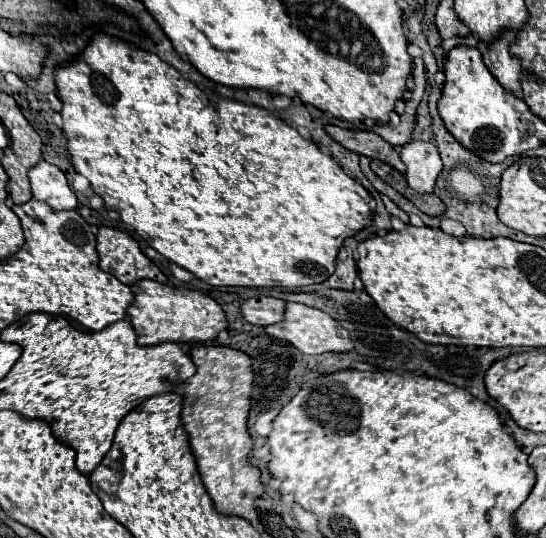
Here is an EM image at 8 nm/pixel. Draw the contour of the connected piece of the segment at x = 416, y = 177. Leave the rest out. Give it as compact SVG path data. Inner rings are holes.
M410 140L400 148L402 162L406 164L406 180L416 192L432 192L434 182L442 170L438 148L432 142Z

